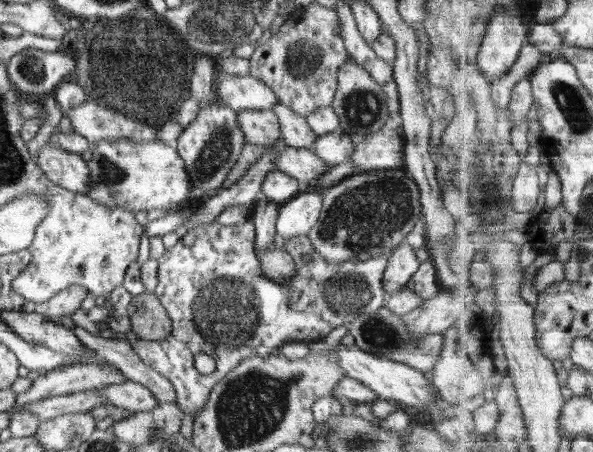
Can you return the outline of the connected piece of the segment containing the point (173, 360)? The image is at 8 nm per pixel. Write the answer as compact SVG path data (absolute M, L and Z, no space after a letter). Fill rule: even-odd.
M246 220L244 223L236 223L234 225L222 225L218 222L206 223L196 228L183 232L181 239L179 239L175 246L166 249L163 255L157 260L158 261L158 284L155 288L155 295L159 298L160 304L166 309L168 316L170 317L172 328L171 334L162 340L144 340L138 338L138 340L131 344L133 350L142 359L144 365L151 367L157 372L160 372L174 387L176 391L176 397L178 398L178 408L184 412L186 415L194 417L194 420L200 411L204 409L204 405L208 403L208 398L210 397L210 392L212 388L220 381L223 380L231 369L236 367L240 361L247 357L266 357L267 355L274 354L278 352L282 346L291 343L294 340L303 342L313 342L320 340L332 332L337 326L350 326L360 315L372 314L376 312L381 306L383 306L386 300L386 292L383 289L383 274L385 268L387 267L387 258L389 253L378 256L373 259L368 259L367 261L360 262L350 262L346 261L343 263L332 263L322 259L312 246L311 240L307 236L297 236L296 238L286 238L285 250L293 256L293 259L298 264L296 267L296 274L293 276L293 280L289 280L288 284L286 282L280 284L269 279L262 270L259 258L255 252L255 226L251 220ZM196 354L208 354L216 360L216 369L212 374L200 374L195 368L194 356Z

